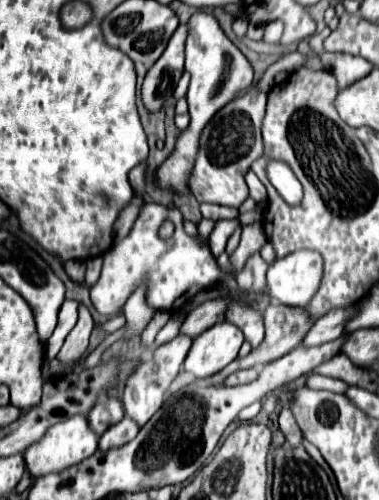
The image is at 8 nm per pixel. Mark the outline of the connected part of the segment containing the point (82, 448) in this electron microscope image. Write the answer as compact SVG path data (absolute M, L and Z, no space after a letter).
M71 416L69 420L51 426L39 442L31 444L31 448L25 450L23 458L25 458L25 466L31 472L31 476L39 478L49 472L61 472L73 464L79 464L81 460L95 454L95 450L97 450L97 436L89 428L87 418L85 416Z

